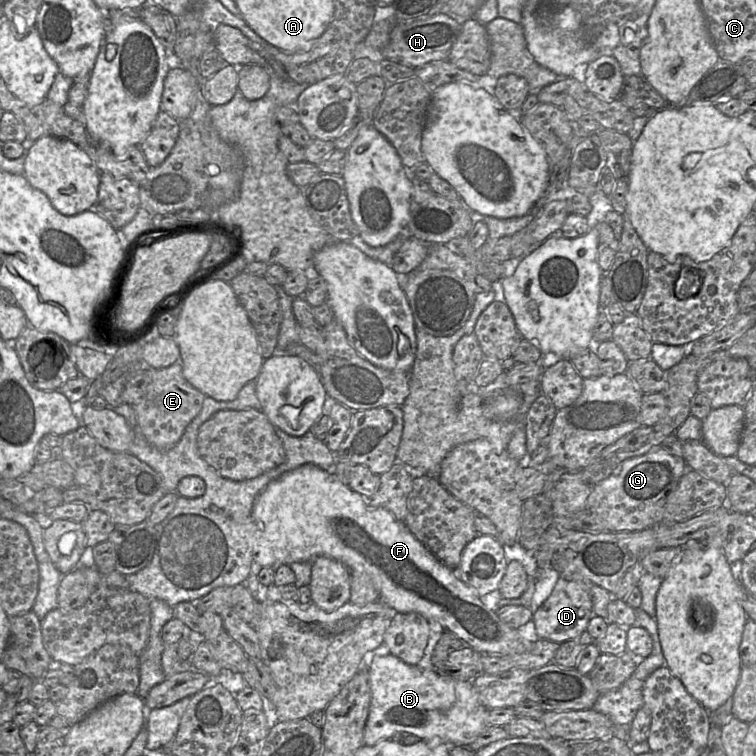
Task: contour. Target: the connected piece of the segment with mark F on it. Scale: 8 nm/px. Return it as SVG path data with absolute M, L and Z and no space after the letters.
M304 464L302 466L299 466L293 470L287 471L285 473L283 473L280 477L278 477L277 479L271 481L270 483L268 483L266 485L266 487L261 491L261 493L258 495L256 503L255 503L255 515L253 514L253 548L252 548L252 561L259 564L262 567L270 567L272 569L276 569L281 565L287 565L289 566L292 563L295 562L312 562L316 557L318 556L327 556L330 558L333 558L335 560L338 560L339 562L341 562L342 564L344 564L349 570L350 572L357 572L357 573L363 573L368 575L373 583L375 584L375 586L377 587L377 589L380 592L380 600L385 603L388 607L393 608L395 611L397 611L398 613L410 613L410 612L415 612L418 613L420 615L422 615L423 617L425 617L430 623L434 623L434 624L438 624L439 626L441 626L443 628L443 630L445 631L449 631L451 633L454 633L458 638L460 638L463 642L465 642L470 648L472 648L473 650L477 651L478 653L482 654L482 655L493 655L493 656L504 656L504 655L513 655L513 654L520 654L523 653L527 650L530 650L532 648L532 644L534 642L536 642L539 637L537 636L536 632L535 632L535 627L533 624L533 631L531 632L531 635L527 636L527 637L523 637L518 628L512 628L508 625L506 625L505 623L503 623L497 616L496 612L492 611L491 609L487 608L483 602L480 599L480 596L477 594L477 592L470 586L466 585L457 575L457 572L450 569L449 567L447 567L444 563L442 563L429 549L427 549L409 530L409 528L407 527L407 525L405 524L405 522L402 522L400 520L398 520L389 510L387 510L384 507L378 507L378 506L371 506L369 504L369 500L365 499L361 494L359 494L358 492L355 492L353 490L351 490L349 487L347 487L346 485L344 485L333 473L329 473L327 471L322 470L321 468L313 465L313 464Z

